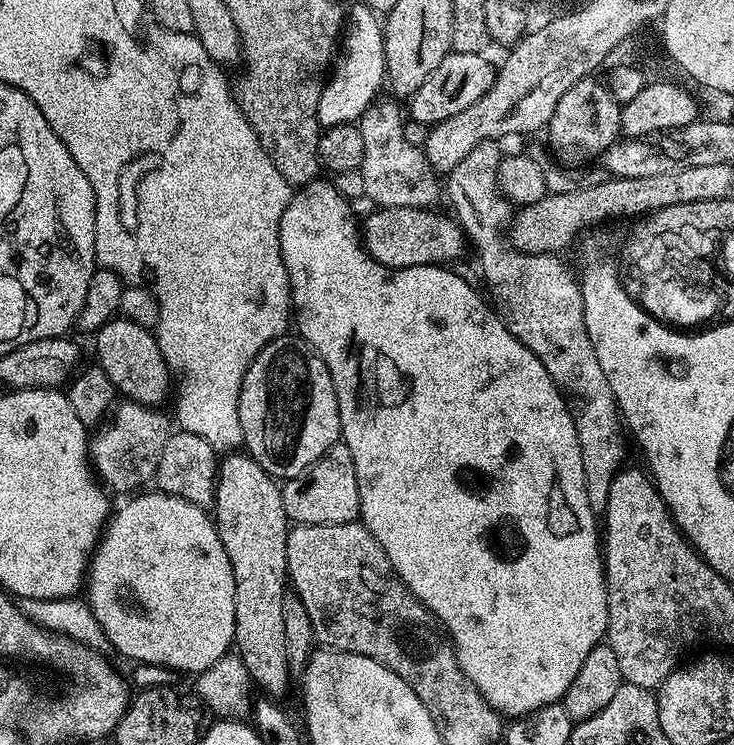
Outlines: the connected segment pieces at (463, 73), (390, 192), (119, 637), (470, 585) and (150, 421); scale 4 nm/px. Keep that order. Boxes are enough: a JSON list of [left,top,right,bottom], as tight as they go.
[[407,50,496,126],[358,98,442,208],[86,490,236,674],[280,178,608,718],[90,399,174,494]]

